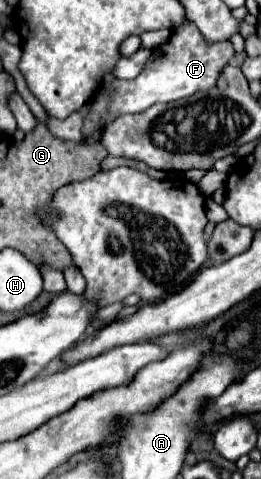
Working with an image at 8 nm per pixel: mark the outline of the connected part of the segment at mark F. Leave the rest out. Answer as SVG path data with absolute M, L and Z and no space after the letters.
M184 20L184 26L180 26L178 32L174 32L164 46L158 46L152 50L152 56L148 60L148 66L140 72L134 80L114 80L110 96L110 110L104 118L104 124L112 122L118 114L132 114L132 112L144 112L150 106L158 102L174 102L180 98L188 98L196 92L206 92L212 86L216 86L216 78L234 56L233 45L226 42L206 44L196 26L192 22Z

